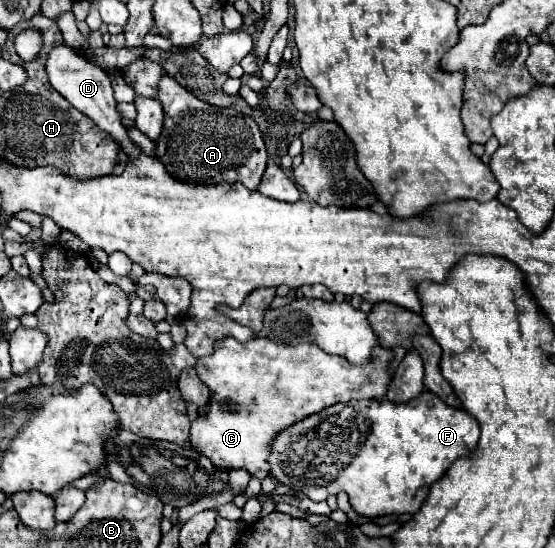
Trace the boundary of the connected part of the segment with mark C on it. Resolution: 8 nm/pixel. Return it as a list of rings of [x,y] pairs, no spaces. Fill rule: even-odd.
[[[225,338],[215,344],[215,352],[211,356],[197,360],[197,374],[203,384],[207,384],[211,398],[209,398],[209,412],[203,418],[197,418],[191,424],[191,444],[201,454],[205,454],[215,466],[231,466],[231,468],[247,468],[251,476],[263,480],[269,474],[269,446],[279,430],[295,424],[297,420],[329,408],[337,402],[349,402],[349,400],[373,400],[373,398],[385,398],[391,372],[389,362],[395,358],[395,352],[383,346],[377,346],[373,350],[373,360],[367,364],[351,364],[349,360],[341,356],[331,356],[323,352],[321,348],[313,344],[297,344],[297,346],[285,346],[275,344],[267,338],[255,338],[245,344],[237,342],[235,338]]]

